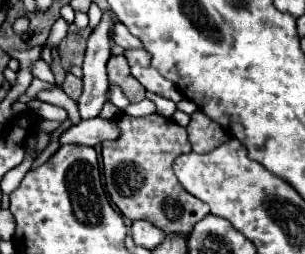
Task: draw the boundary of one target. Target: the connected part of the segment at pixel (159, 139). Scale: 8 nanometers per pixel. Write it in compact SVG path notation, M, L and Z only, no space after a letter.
M121 113L115 119L115 123L121 135L115 141L105 141L101 153L105 187L113 203L131 221L145 219L167 233L177 231L187 235L193 229L195 221L203 219L209 213L209 209L207 203L199 201L197 197L187 193L183 185L179 185L171 167L175 157L191 151L185 127L157 113L145 117Z

